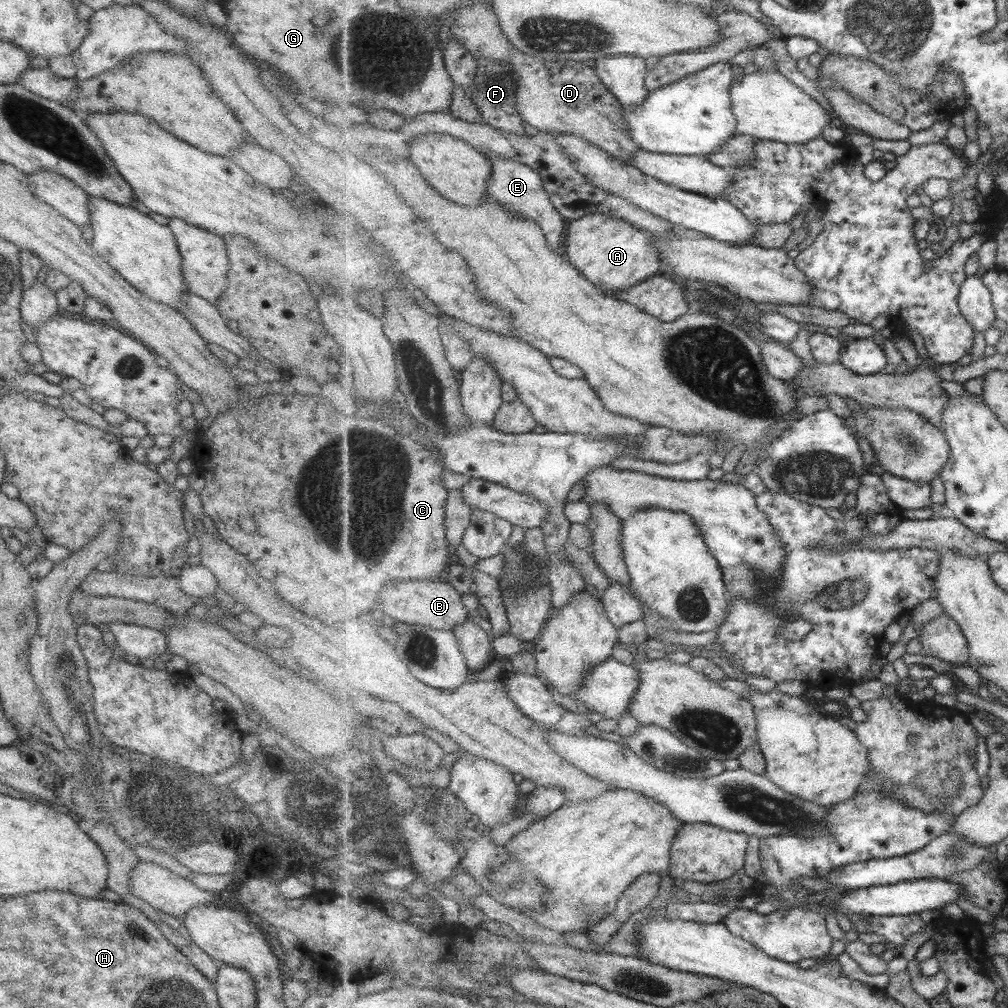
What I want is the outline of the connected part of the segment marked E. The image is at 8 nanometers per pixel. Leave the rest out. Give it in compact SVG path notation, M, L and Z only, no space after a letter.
M489 158L493 165L492 178L488 180L488 195L513 214L519 214L528 219L536 220L544 229L552 249L561 246L561 238L567 232L569 221L557 211L552 203L542 176L529 165L511 159Z

